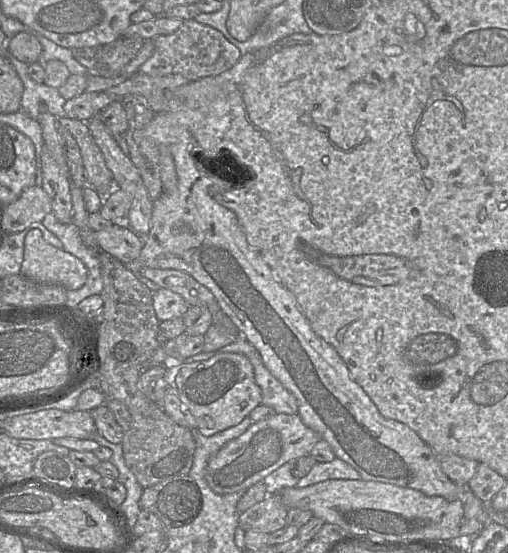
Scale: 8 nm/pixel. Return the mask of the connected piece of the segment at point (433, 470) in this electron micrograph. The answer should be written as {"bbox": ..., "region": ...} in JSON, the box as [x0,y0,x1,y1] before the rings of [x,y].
{"bbox":[125,143,490,527],"region":[[[178,143],[171,147],[171,153],[174,159],[176,174],[177,174],[177,188],[174,193],[163,193],[156,201],[153,202],[152,215],[150,221],[150,231],[148,235],[143,238],[143,248],[137,260],[132,263],[125,264],[126,268],[135,275],[140,275],[138,272],[142,268],[156,268],[156,269],[175,269],[187,273],[193,277],[201,285],[209,289],[216,298],[221,310],[226,314],[234,325],[238,328],[240,334],[245,338],[256,350],[260,353],[262,361],[266,368],[275,376],[283,386],[288,389],[296,398],[298,402],[298,414],[303,423],[317,432],[323,440],[328,442],[332,447],[337,458],[340,458],[355,470],[359,472],[362,480],[388,483],[400,487],[406,487],[421,491],[428,496],[441,496],[447,500],[459,500],[463,504],[464,515],[466,518],[475,518],[482,522],[482,527],[485,527],[490,522],[490,510],[488,505],[481,501],[466,485],[458,485],[453,482],[442,471],[437,454],[433,449],[426,444],[420,436],[413,431],[406,424],[394,419],[387,419],[381,415],[376,405],[350,376],[349,370],[342,360],[338,352],[319,336],[317,336],[311,329],[307,318],[301,312],[295,296],[276,278],[271,268],[264,261],[259,252],[247,242],[245,233],[243,232],[236,214],[217,203],[208,193],[209,180],[204,178],[204,171],[208,170],[203,159],[195,154],[195,146],[192,143]]]}

